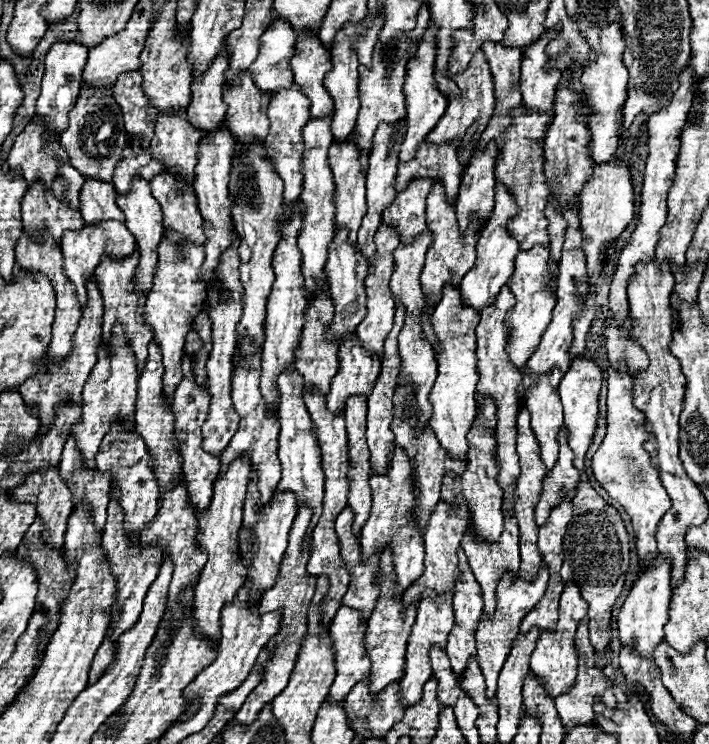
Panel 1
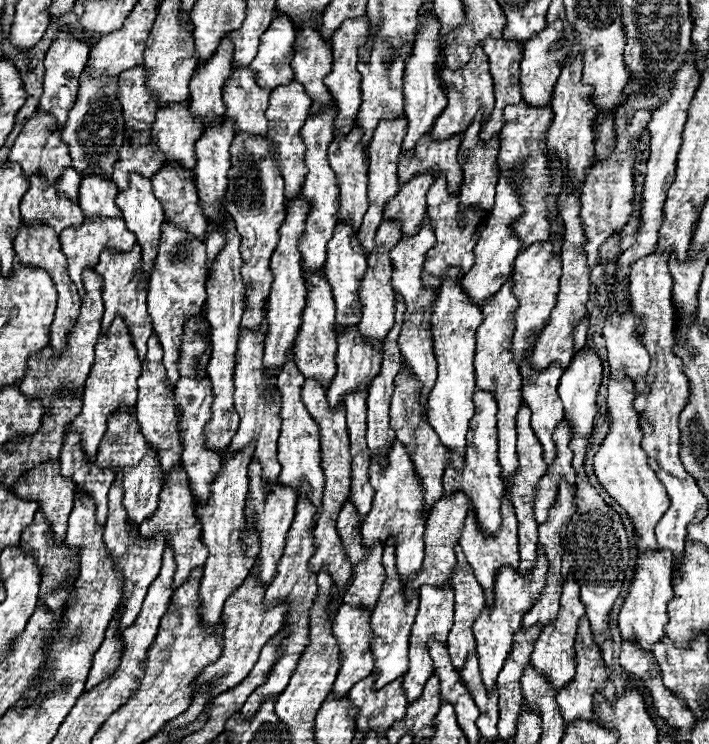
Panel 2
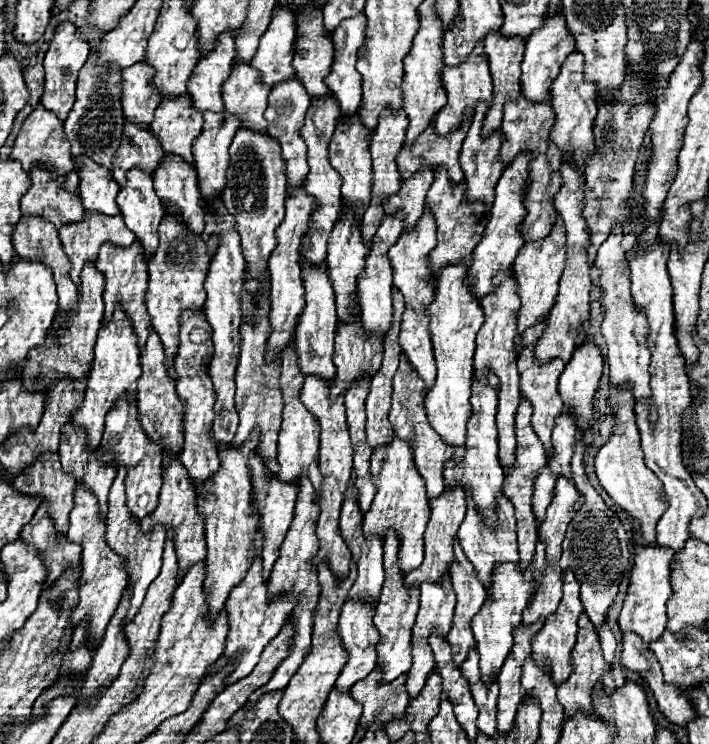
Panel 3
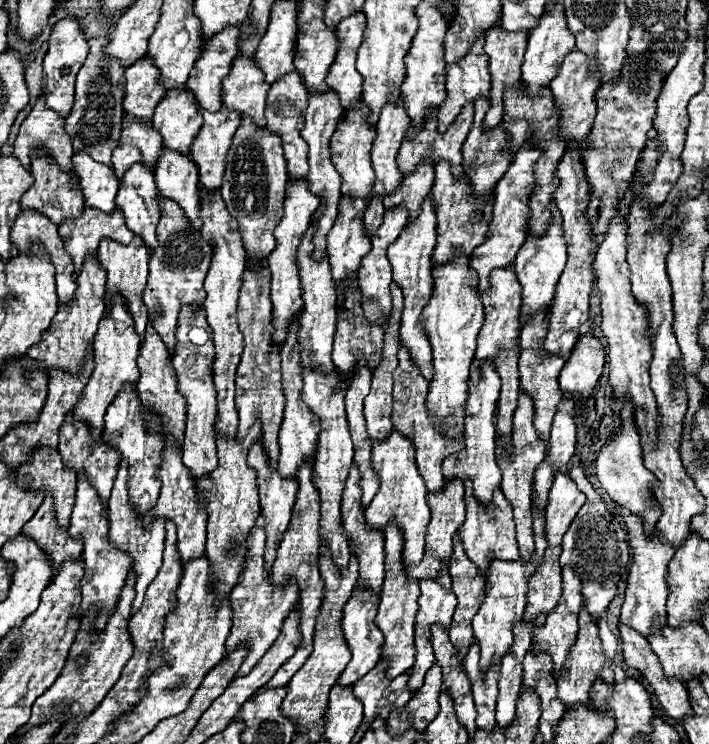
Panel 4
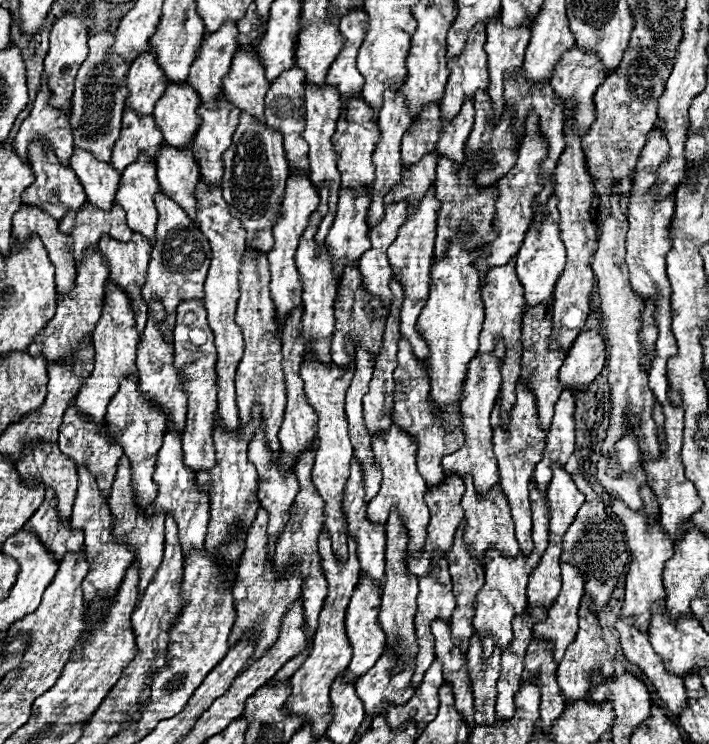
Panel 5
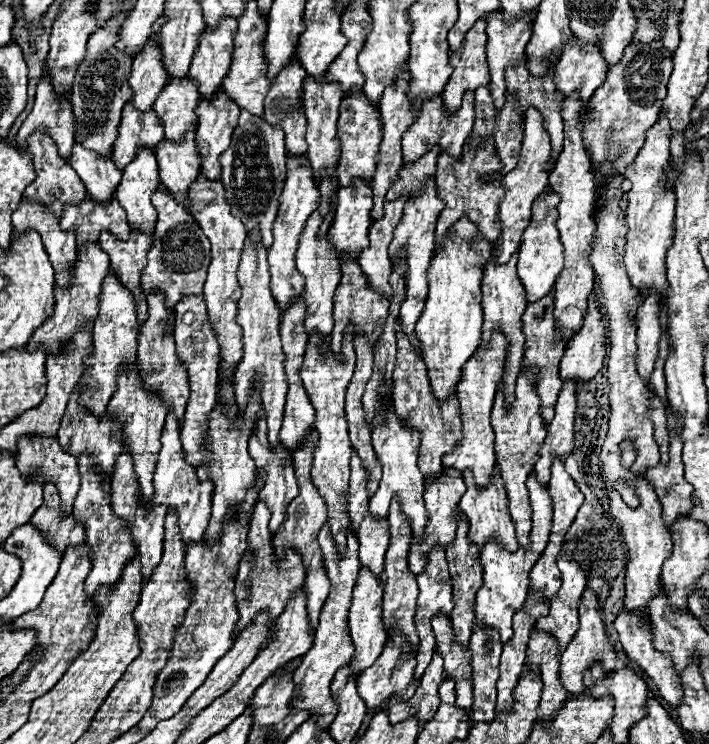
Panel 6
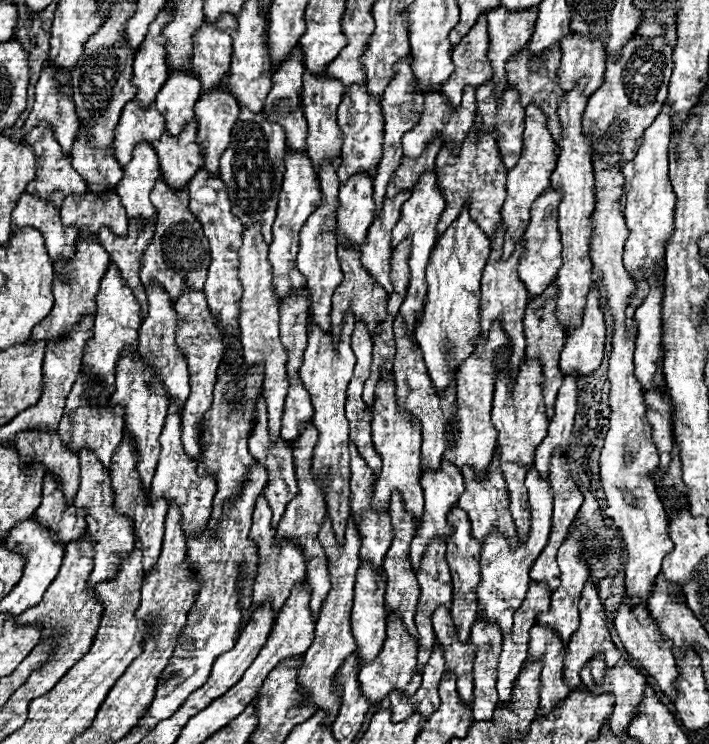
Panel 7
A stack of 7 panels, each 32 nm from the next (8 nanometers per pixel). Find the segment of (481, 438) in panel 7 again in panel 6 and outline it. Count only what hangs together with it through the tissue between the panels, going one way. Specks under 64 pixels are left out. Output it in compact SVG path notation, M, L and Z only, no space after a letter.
M492 332L492 340L488 348L478 346L478 350L472 354L472 360L464 364L464 370L460 374L460 384L458 384L458 402L460 402L460 420L462 420L462 440L456 446L454 452L444 454L442 462L444 466L452 466L456 470L472 470L476 484L488 484L492 480L492 470L494 470L494 430L490 424L490 410L494 402L494 394L498 388L498 382L502 378L502 362L506 356L506 346L508 340L504 338L502 332Z

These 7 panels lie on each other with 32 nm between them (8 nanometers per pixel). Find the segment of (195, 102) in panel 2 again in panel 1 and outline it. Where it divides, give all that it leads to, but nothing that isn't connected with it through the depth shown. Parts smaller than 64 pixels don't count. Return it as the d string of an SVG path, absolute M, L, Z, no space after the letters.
M224 42L216 60L200 74L198 80L192 80L192 98L188 106L188 118L192 124L198 124L202 134L216 130L224 116L226 104L222 102L222 86L228 72L228 46Z

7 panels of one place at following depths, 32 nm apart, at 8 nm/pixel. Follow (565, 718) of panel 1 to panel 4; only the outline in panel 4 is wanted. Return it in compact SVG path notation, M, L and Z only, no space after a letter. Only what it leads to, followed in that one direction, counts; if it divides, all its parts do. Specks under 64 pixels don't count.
M582 606L580 610L580 630L578 630L578 638L576 642L570 646L568 650L568 656L566 656L566 662L564 662L564 668L560 670L560 678L558 678L558 694L560 694L560 700L570 708L578 702L584 702L584 704L590 704L590 686L592 682L602 674L602 668L606 664L606 654L604 654L604 648L602 648L602 642L600 642L600 636L598 636L598 624L596 620L588 614L586 606Z

